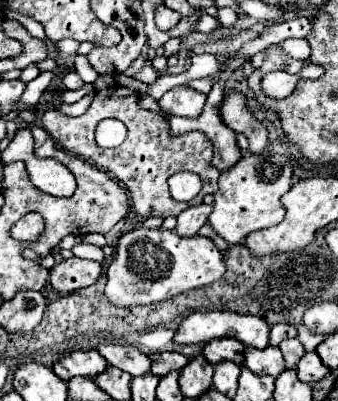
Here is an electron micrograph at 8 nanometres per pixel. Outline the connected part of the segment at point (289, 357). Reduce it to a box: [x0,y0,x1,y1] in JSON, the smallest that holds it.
[278,338,304,368]

